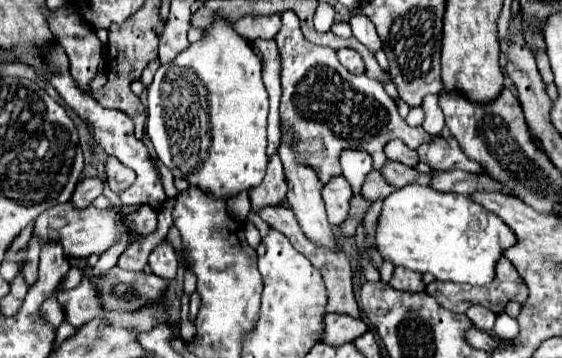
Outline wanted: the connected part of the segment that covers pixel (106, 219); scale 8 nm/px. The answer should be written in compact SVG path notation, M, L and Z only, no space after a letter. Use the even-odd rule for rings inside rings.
M66 202L62 206L52 206L44 214L40 214L36 218L34 234L40 236L40 242L50 242L50 240L52 242L60 242L64 246L64 252L68 256L88 258L92 254L106 252L110 246L114 246L122 238L122 232L118 230L118 226L124 226L124 232L128 236L128 242L134 242L134 240L140 240L142 238L140 232L132 232L130 222L114 206L108 206L104 210L98 210L96 206L88 206L86 210L78 210L76 206L72 206L70 202Z

